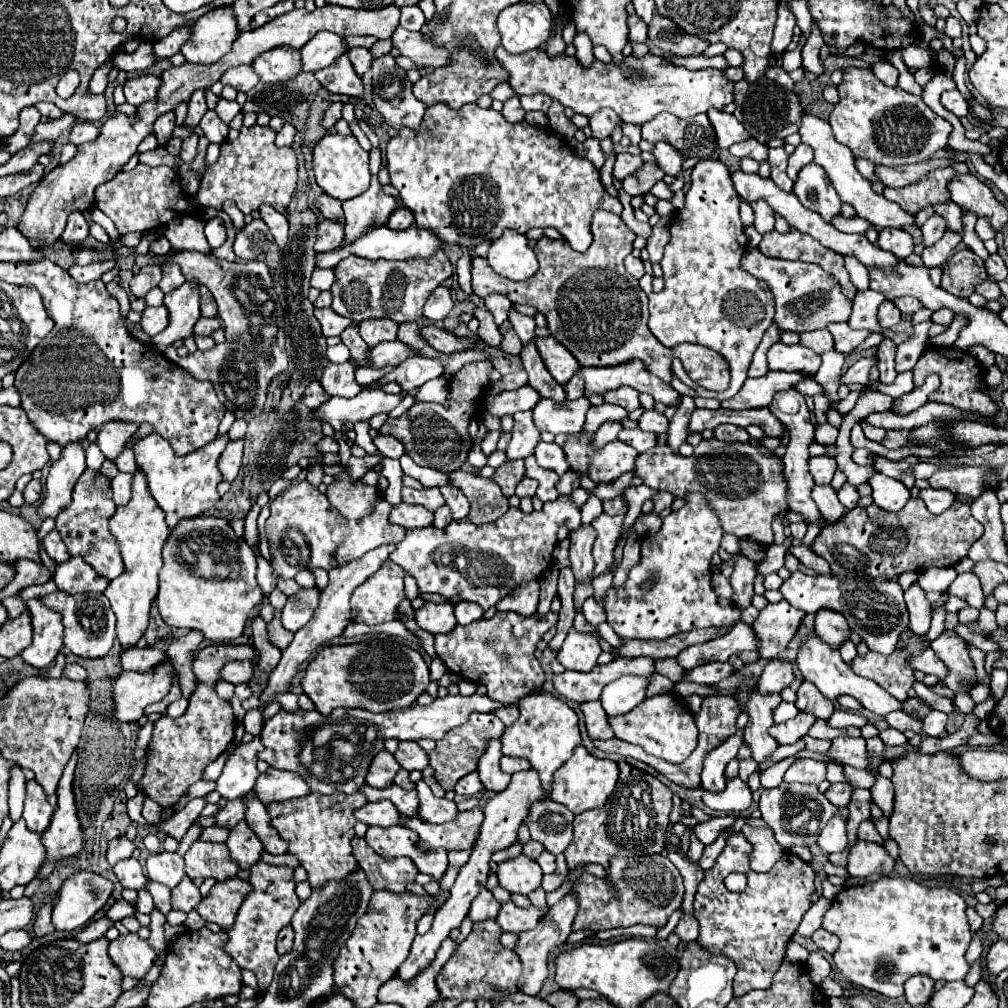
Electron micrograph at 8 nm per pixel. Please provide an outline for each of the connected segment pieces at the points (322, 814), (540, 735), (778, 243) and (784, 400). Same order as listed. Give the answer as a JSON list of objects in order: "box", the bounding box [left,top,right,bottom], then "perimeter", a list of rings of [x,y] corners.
[{"box":[267,792,367,888],"perimeter":[[[361,792],[355,794],[307,794],[303,798],[291,798],[285,802],[275,802],[267,806],[271,816],[271,826],[279,832],[283,840],[289,842],[289,854],[301,860],[301,866],[309,874],[309,882],[313,888],[323,886],[333,878],[345,878],[357,868],[357,860],[351,852],[351,838],[355,836],[355,816],[353,810],[365,806],[367,800]]]},{"box":[501,690,581,796],"perimeter":[[[539,690],[523,696],[519,700],[519,718],[515,724],[507,726],[501,736],[501,752],[507,756],[523,756],[531,762],[531,768],[537,770],[543,788],[549,796],[553,772],[573,754],[573,748],[581,744],[577,714],[557,696],[551,692]]]},{"box":[759,230,857,300],"perimeter":[[[773,230],[773,232],[763,236],[763,240],[759,244],[759,250],[765,256],[771,256],[771,258],[815,262],[823,270],[831,272],[831,276],[835,276],[835,280],[839,280],[845,296],[849,296],[853,300],[855,294],[857,294],[857,288],[851,284],[849,274],[845,270],[843,256],[823,248],[815,238],[811,238],[811,236],[803,234],[803,232],[791,230],[789,234],[779,234],[779,232]]]},{"box":[769,390,821,524],"perimeter":[[[787,390],[787,392],[777,392],[775,396],[775,404],[769,406],[769,410],[779,418],[779,422],[787,428],[789,434],[789,444],[787,444],[787,452],[783,456],[785,462],[785,480],[789,484],[787,490],[787,502],[789,502],[789,510],[799,512],[803,516],[807,516],[807,524],[817,522],[821,518],[819,510],[815,508],[815,502],[811,498],[811,488],[813,488],[813,476],[807,468],[807,460],[809,460],[809,444],[813,442],[813,424],[809,420],[809,410],[805,404],[805,396],[801,396],[795,390]]]}]

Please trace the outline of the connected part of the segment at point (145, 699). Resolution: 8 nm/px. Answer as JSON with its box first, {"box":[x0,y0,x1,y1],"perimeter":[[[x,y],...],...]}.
{"box":[111,662,175,722],"perimeter":[[[171,662],[159,664],[155,672],[121,672],[111,688],[113,716],[119,722],[137,722],[149,704],[169,694],[173,678],[175,668]]]}

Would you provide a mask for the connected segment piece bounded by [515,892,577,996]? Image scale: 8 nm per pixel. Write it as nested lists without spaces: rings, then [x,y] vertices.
[[[569,892],[559,904],[555,904],[549,910],[545,920],[537,928],[519,934],[519,940],[517,940],[517,946],[515,946],[515,954],[519,956],[519,960],[523,964],[523,972],[521,972],[519,980],[517,980],[517,988],[523,994],[529,994],[529,996],[537,996],[539,994],[539,990],[541,990],[545,978],[547,978],[547,958],[561,944],[565,944],[567,936],[571,934],[571,924],[573,924],[575,914],[577,914],[577,900],[575,900],[575,894]]]

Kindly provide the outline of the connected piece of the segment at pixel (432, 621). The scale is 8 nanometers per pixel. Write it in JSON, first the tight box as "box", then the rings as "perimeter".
{"box":[415,602,457,634],"perimeter":[[[427,602],[415,610],[415,622],[419,622],[419,626],[431,634],[447,634],[457,626],[453,606],[433,602]]]}

